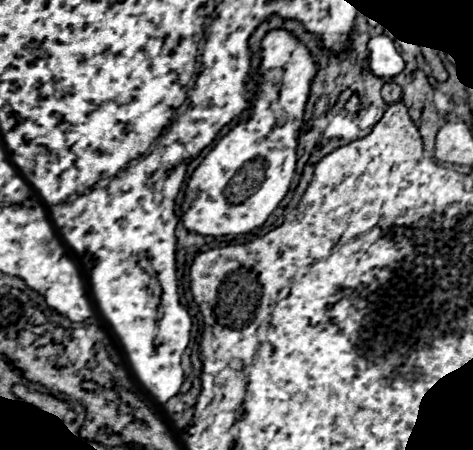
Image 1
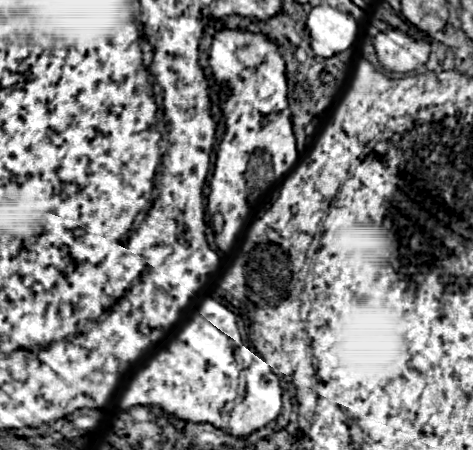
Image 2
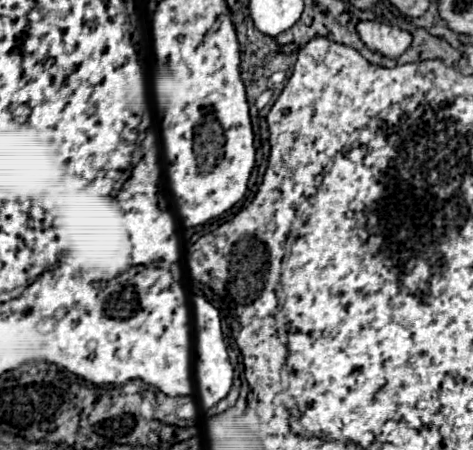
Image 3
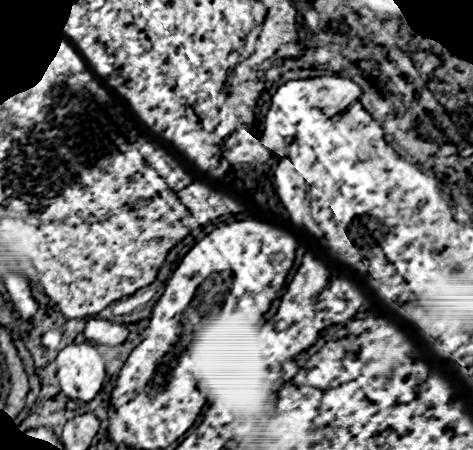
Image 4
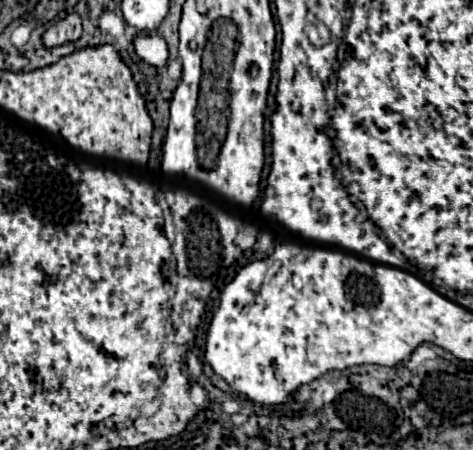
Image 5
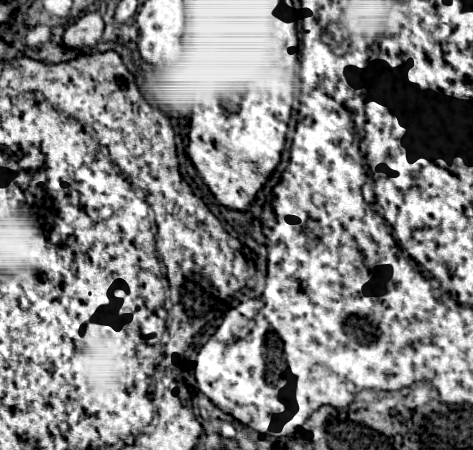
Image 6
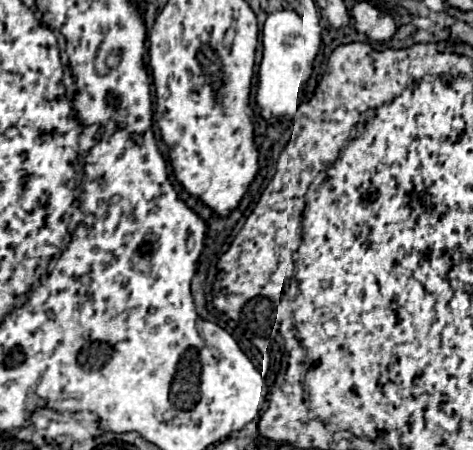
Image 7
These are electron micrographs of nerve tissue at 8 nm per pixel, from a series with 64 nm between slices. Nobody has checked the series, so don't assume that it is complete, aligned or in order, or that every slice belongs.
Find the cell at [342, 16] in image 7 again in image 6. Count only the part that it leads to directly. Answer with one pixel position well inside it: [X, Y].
[125, 10]

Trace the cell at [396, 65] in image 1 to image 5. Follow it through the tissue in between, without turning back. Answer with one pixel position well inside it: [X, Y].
[147, 7]

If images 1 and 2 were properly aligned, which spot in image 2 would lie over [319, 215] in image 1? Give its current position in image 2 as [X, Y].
[311, 170]

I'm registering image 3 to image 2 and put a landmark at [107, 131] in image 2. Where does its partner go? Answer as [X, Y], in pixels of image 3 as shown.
[100, 101]

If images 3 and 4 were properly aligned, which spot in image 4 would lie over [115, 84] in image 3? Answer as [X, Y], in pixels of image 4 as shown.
[294, 409]

